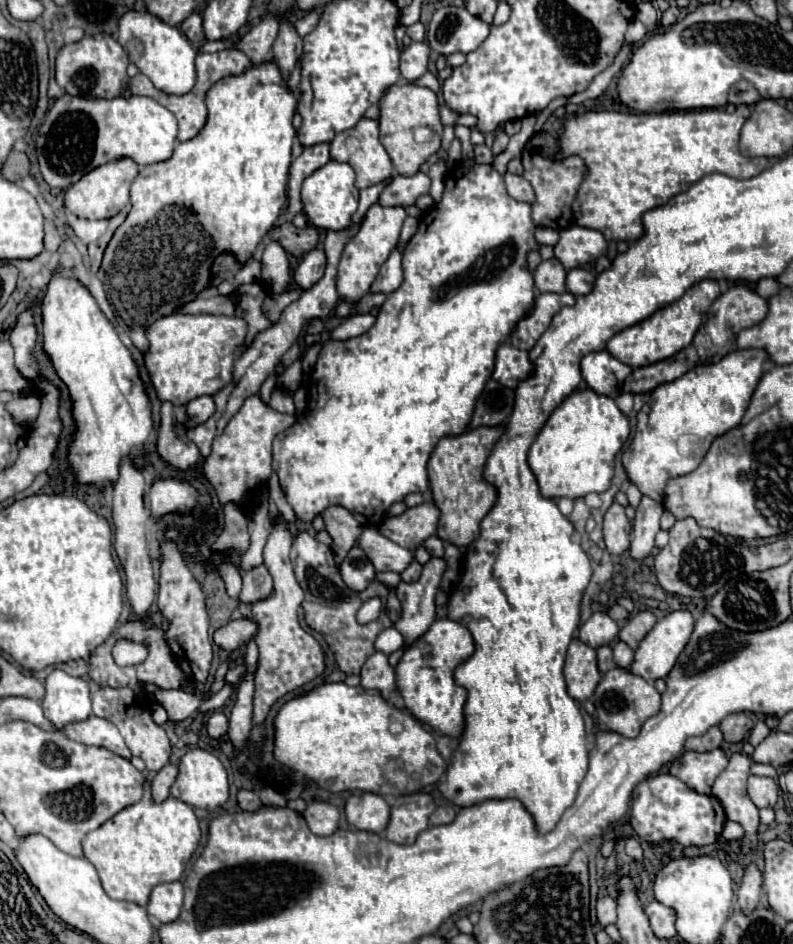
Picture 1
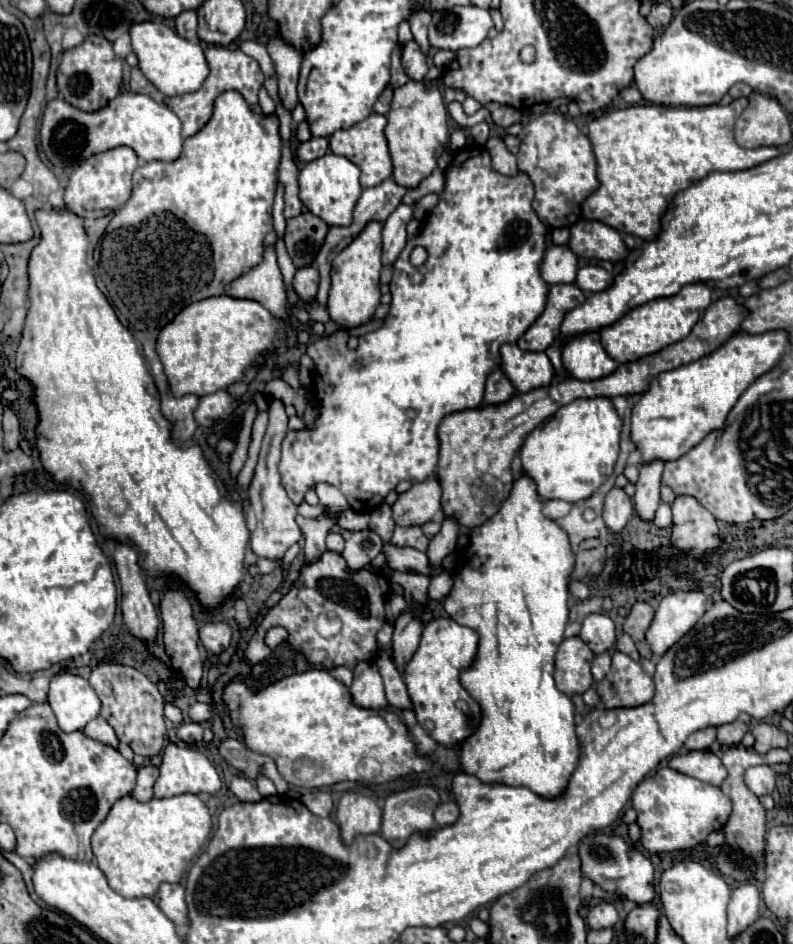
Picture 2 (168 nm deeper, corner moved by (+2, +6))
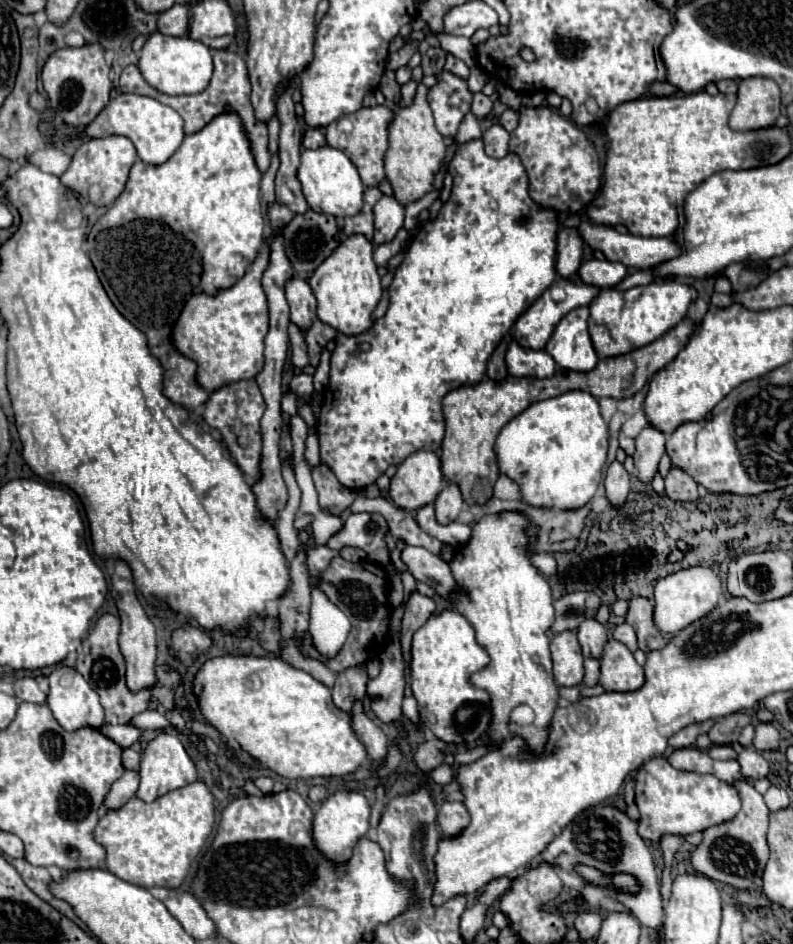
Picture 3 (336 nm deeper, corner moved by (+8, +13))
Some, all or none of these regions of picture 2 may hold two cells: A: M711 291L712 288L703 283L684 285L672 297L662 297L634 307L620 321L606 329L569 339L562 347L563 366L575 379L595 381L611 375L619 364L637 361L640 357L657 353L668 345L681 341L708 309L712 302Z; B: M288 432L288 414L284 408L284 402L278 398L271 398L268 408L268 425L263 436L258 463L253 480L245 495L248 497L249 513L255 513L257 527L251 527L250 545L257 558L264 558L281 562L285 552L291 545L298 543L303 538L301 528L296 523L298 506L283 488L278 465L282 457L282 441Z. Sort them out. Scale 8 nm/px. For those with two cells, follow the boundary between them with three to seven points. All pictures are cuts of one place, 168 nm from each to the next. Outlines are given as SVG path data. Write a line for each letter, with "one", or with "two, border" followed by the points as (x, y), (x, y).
A: two, border (598, 331), (600, 343), (604, 350), (619, 363)
B: one

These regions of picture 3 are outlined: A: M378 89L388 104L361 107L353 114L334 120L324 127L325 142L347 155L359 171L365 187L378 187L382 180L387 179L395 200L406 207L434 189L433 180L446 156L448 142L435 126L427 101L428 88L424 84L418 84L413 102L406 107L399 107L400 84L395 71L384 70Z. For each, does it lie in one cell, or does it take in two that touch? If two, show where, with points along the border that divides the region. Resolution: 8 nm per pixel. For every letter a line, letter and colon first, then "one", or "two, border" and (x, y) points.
A: two, border (388, 102), (394, 115), (388, 128), (387, 148), (383, 157), (386, 178)

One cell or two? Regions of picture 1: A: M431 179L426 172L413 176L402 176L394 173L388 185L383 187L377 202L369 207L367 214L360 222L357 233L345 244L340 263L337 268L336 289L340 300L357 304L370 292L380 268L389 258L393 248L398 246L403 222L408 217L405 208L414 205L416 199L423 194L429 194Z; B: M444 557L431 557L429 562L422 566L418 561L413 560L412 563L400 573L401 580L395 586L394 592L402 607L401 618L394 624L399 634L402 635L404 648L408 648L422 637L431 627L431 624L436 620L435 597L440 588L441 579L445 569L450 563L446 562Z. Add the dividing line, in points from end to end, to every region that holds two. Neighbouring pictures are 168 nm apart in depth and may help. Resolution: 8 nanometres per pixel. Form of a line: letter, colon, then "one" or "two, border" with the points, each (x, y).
A: two, border (376, 203), (382, 206), (400, 206), (404, 208)
B: two, border (422, 566), (419, 577), (416, 580), (411, 582), (401, 580)

